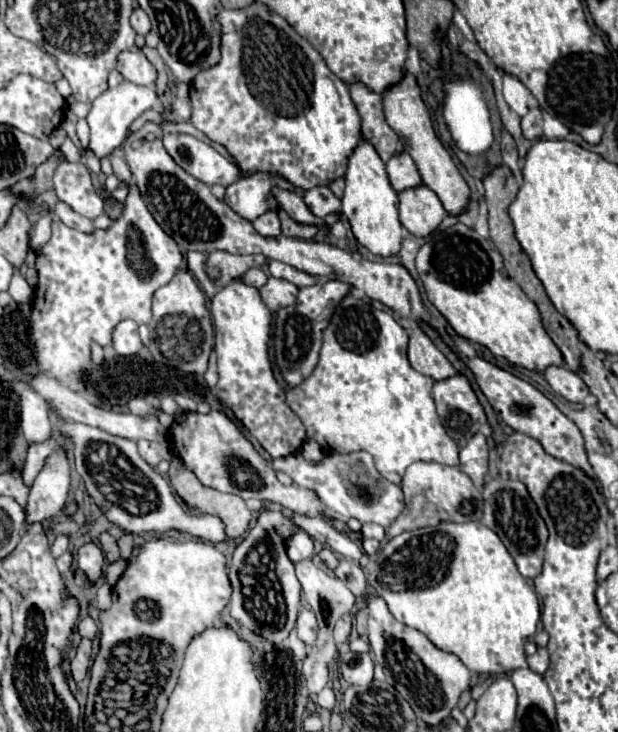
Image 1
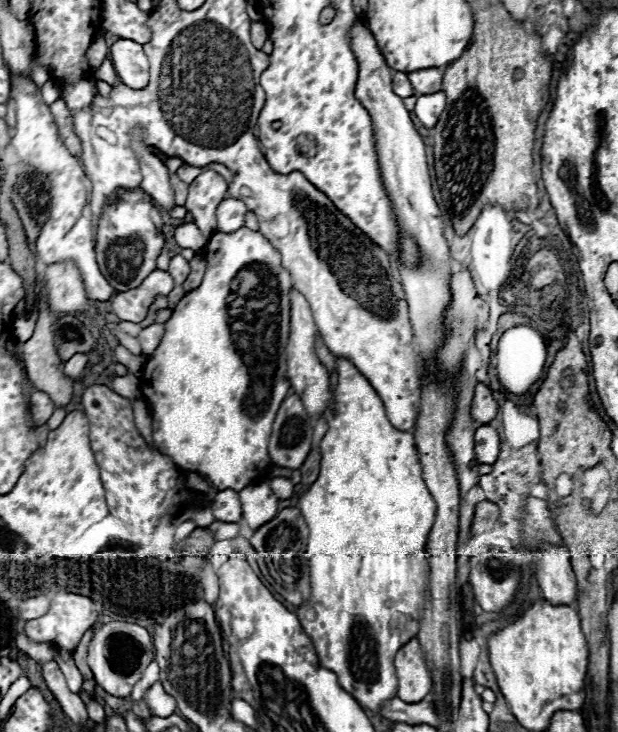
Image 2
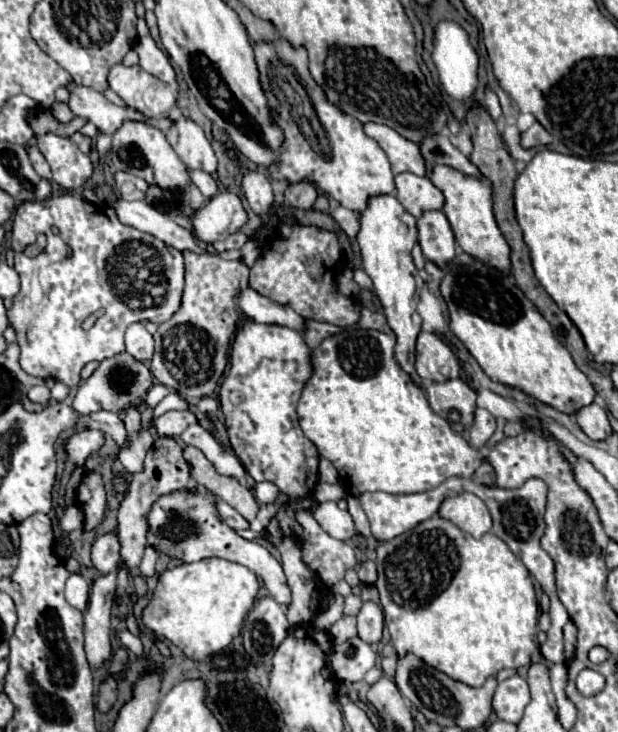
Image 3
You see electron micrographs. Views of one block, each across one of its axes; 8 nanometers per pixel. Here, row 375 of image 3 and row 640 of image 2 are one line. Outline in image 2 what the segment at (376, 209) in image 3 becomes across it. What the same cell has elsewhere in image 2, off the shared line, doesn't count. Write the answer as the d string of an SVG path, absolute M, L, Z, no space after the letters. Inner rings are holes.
M416 638L408 640L396 654L394 660L396 676L398 676L398 688L396 694L404 702L420 702L430 690L430 676L428 668L420 650L420 644Z

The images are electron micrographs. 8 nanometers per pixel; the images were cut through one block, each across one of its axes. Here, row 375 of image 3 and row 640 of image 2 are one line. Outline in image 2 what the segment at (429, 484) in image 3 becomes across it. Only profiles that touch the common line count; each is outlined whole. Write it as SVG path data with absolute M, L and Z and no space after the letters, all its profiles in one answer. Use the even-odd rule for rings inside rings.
M336 358L336 372L338 384L334 402L322 414L328 422L328 432L320 442L320 474L298 502L310 528L306 556L310 562L312 592L310 600L296 608L296 614L322 666L336 672L340 686L350 692L362 708L380 716L380 706L396 696L394 656L404 642L416 636L416 626L406 624L416 624L424 602L424 554L434 524L436 502L424 484L414 436L390 424L380 396L350 360Z

